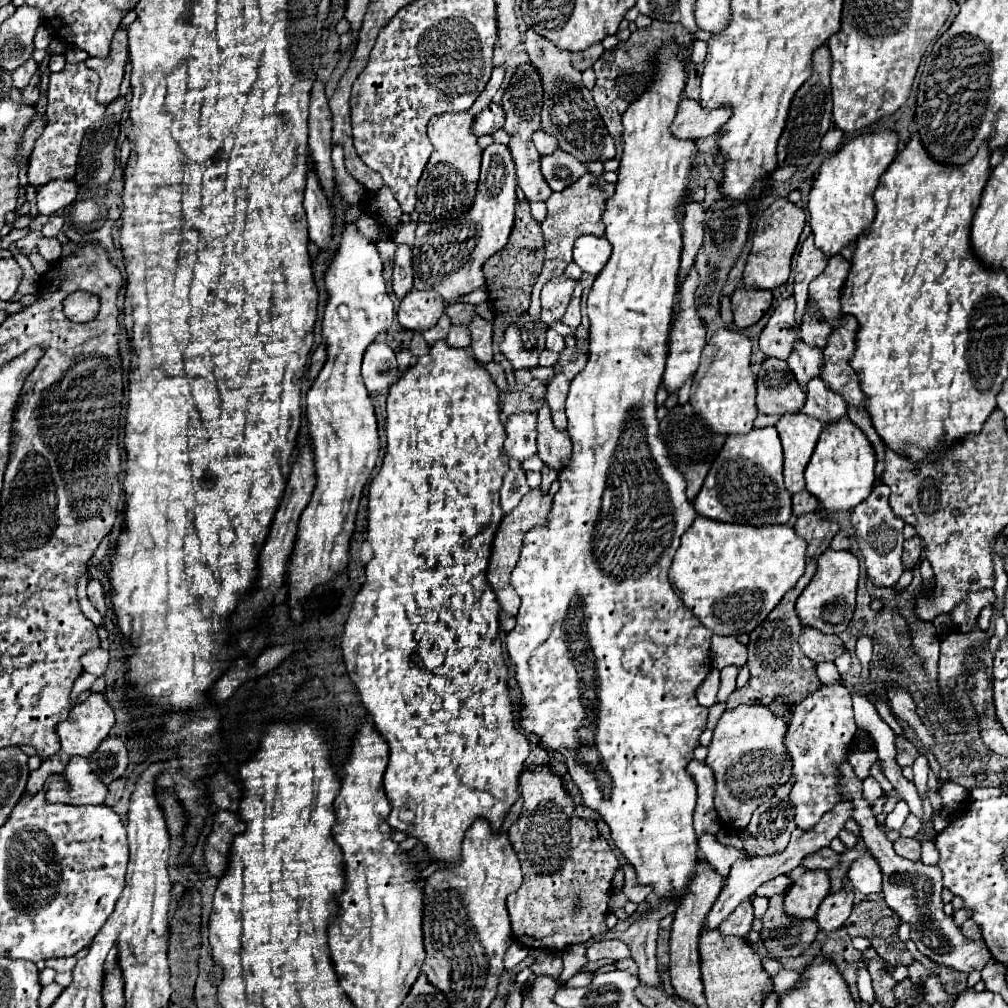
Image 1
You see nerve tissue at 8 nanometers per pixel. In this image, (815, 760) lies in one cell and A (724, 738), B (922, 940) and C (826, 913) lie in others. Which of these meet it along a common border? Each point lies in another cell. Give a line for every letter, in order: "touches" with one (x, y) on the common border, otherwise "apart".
A: touches (787, 750)
B: touches (840, 768)
C: apart

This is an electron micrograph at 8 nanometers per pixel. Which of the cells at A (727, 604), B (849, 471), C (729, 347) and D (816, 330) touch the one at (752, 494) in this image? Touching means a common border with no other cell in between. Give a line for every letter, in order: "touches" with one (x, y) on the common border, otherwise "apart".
A: touches (740, 523)
B: apart
C: touches (740, 434)
D: apart

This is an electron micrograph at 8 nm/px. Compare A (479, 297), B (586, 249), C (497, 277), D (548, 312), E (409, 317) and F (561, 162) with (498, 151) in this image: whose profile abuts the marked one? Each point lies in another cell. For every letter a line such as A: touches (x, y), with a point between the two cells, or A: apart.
A: touches (472, 291)
B: apart
C: touches (503, 247)
D: apart
E: touches (434, 291)
F: apart

